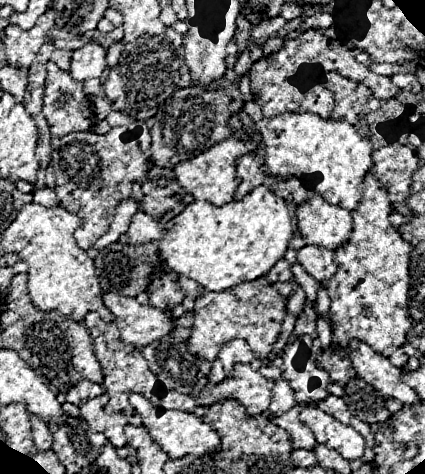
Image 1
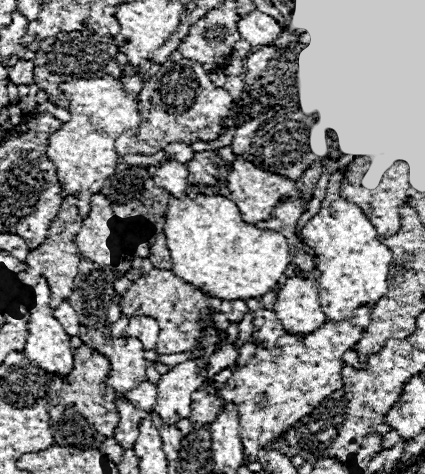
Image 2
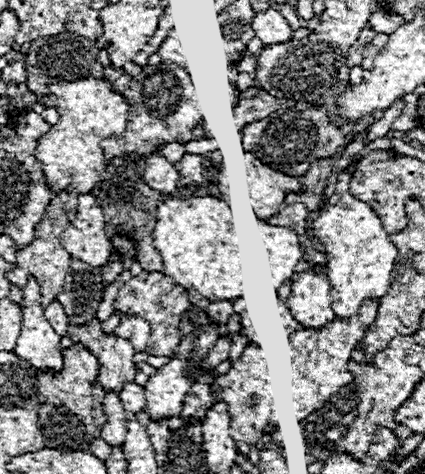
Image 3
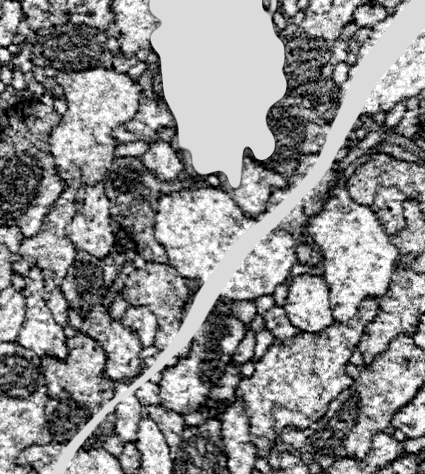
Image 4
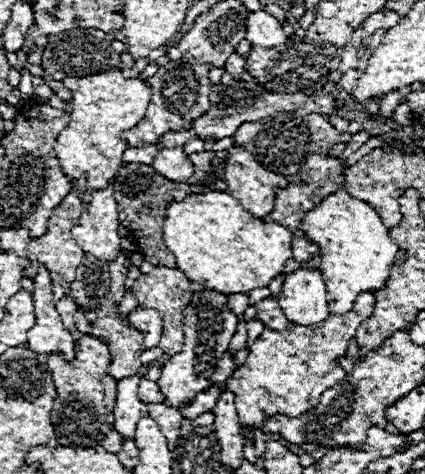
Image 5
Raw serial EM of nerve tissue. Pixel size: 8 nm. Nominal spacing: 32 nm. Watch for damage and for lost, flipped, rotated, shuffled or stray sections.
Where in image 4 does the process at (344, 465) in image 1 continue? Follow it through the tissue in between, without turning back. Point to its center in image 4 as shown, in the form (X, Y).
(130, 462)

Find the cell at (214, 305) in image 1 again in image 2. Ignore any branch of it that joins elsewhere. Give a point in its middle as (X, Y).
(180, 310)

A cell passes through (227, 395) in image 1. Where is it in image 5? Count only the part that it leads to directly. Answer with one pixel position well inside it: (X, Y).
(126, 345)

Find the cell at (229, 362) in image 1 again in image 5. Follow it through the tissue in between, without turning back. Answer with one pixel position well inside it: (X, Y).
(146, 321)

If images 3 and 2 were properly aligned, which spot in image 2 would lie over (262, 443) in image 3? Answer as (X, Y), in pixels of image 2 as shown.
(269, 441)

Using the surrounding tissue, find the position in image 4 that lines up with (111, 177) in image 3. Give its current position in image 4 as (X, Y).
(117, 169)

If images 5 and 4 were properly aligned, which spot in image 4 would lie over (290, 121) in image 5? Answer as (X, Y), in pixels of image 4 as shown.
(285, 117)

